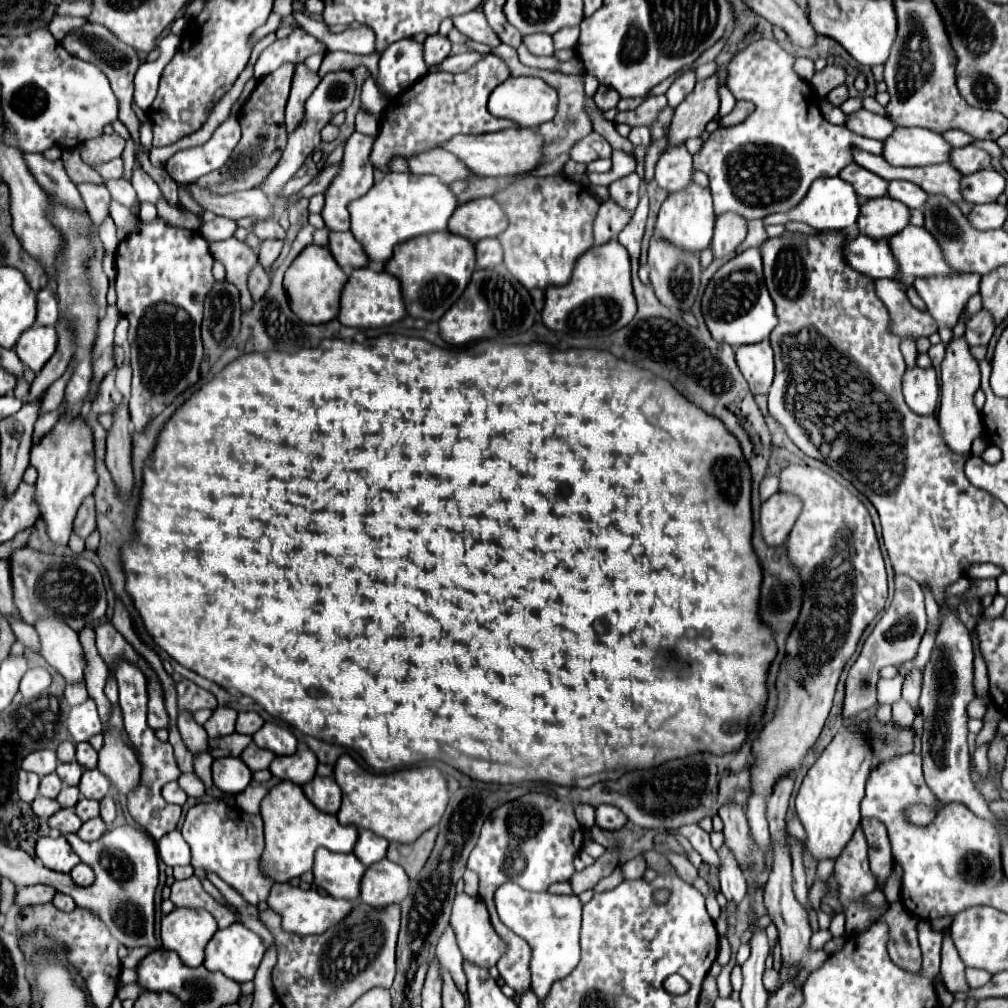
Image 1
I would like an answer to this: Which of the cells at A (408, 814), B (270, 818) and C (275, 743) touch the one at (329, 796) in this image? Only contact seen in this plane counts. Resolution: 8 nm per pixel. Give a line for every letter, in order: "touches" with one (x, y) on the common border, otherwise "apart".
A: touches (341, 793)
B: touches (315, 805)
C: apart

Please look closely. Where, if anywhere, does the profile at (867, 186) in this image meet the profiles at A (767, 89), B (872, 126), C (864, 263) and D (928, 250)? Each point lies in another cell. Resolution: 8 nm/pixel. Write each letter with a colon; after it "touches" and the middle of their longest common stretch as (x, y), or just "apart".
A: touches (844, 167)
B: apart
C: apart
D: apart

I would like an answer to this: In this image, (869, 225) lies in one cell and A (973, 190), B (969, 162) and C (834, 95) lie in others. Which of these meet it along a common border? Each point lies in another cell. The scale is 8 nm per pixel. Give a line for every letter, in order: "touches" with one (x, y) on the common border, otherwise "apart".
A: apart
B: apart
C: apart

